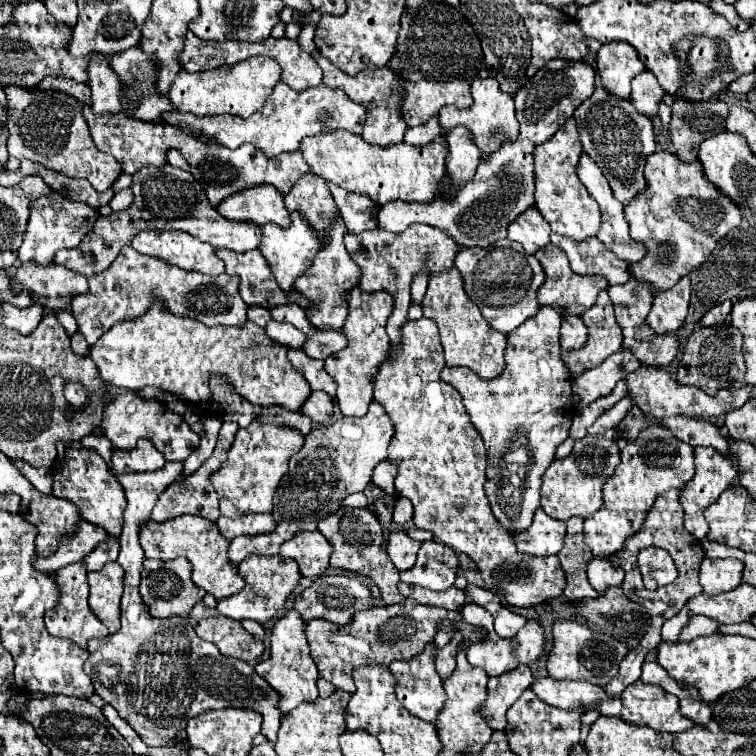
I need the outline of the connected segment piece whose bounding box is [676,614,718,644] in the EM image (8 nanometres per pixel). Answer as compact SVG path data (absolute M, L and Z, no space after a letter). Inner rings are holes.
M690 616L690 622L682 628L682 634L678 638L676 644L682 644L682 642L692 642L694 638L698 636L708 636L708 634L716 634L718 632L718 622L716 620L710 620L706 616Z

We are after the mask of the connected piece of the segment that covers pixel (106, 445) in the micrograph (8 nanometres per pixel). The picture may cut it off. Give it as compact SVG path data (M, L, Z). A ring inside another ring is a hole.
M86 436L86 438L82 438L80 440L86 448L94 448L102 458L104 458L104 462L106 464L110 464L110 456L112 456L112 444L110 444L110 440L106 438L106 436Z

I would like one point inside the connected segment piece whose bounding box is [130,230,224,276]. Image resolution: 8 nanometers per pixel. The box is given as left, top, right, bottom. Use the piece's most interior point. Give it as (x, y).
(182, 250)

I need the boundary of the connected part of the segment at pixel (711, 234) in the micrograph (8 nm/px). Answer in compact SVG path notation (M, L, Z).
M654 152L646 158L644 178L646 188L624 204L630 236L646 246L646 256L630 264L628 272L638 282L648 284L656 294L668 290L682 276L700 266L712 254L718 240L740 224L740 210L704 178L700 162L684 164L670 152Z

